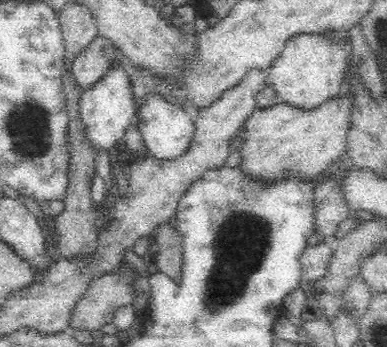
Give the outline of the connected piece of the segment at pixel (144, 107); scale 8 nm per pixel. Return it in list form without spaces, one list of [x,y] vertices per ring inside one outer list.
[[[155,88],[140,96],[134,122],[146,144],[148,154],[158,158],[174,158],[182,154],[191,141],[196,125],[180,104],[173,102],[167,95]]]

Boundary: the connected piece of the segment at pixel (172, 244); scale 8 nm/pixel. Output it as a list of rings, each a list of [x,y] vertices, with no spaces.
[[[167,224],[160,225],[153,234],[154,245],[158,248],[156,268],[169,280],[180,284],[183,269],[183,246],[176,229]]]

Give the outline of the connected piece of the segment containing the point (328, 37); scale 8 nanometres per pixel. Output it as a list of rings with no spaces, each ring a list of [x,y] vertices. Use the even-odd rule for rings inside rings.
[[[345,27],[334,33],[300,32],[288,38],[280,56],[266,70],[268,81],[275,85],[283,100],[296,106],[314,106],[338,90],[353,51],[349,30]]]

